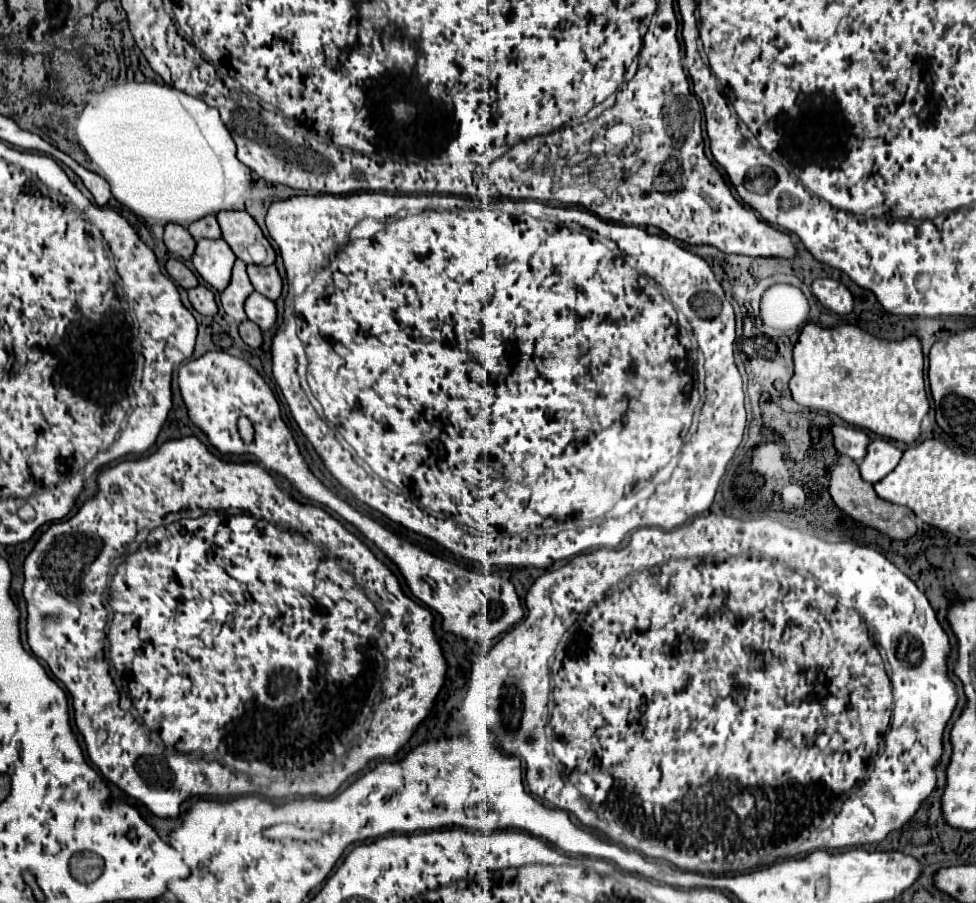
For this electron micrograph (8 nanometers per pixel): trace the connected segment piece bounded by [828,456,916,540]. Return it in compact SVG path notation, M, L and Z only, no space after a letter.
M842 456L838 466L834 468L832 472L832 478L830 478L830 496L832 500L836 502L836 506L846 512L850 518L870 526L870 528L876 528L884 534L888 534L890 538L894 540L908 540L910 536L916 534L916 516L910 508L906 506L898 506L898 504L890 504L882 498L878 498L878 494L874 492L874 486L870 482L864 482L860 472L858 472L858 464L848 458L848 456Z

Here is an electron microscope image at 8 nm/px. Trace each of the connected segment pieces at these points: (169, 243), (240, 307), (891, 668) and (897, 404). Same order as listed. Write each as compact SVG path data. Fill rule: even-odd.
M166 224L166 228L164 228L164 244L174 256L178 256L182 260L190 260L192 254L194 254L194 248L196 248L194 238L180 224Z
M242 260L234 262L232 268L232 280L228 284L228 288L220 294L222 298L222 306L226 310L228 316L232 316L236 322L244 322L246 314L244 314L244 300L254 292L252 282L248 280L246 274L246 264Z
M706 514L706 516L698 516L692 522L674 528L674 530L658 530L658 528L640 528L634 534L630 532L628 537L622 542L619 548L602 548L596 550L592 554L580 554L576 558L570 560L570 564L566 564L560 570L552 570L542 574L534 586L530 588L530 592L526 594L526 604L528 604L528 616L516 624L512 630L508 630L496 646L492 646L488 652L480 652L474 656L474 664L472 664L472 674L470 674L470 682L468 682L468 690L464 694L462 700L462 708L460 708L460 716L464 718L458 726L458 730L468 730L470 724L478 724L478 720L482 720L484 724L488 724L488 728L492 730L492 734L496 736L498 744L502 746L502 750L506 750L512 756L518 756L520 760L526 762L526 782L528 788L534 796L538 796L540 800L562 808L566 812L572 812L584 826L588 828L596 828L602 830L606 836L610 836L612 840L642 852L644 856L650 858L662 858L682 870L692 870L692 872L702 872L702 874L724 874L724 872L744 872L750 870L754 866L764 866L764 864L774 864L776 860L784 860L784 858L792 858L796 854L804 854L804 852L812 852L814 848L842 848L842 846L854 846L854 844L870 844L870 842L880 842L884 840L890 832L902 828L920 808L922 800L928 798L928 794L934 790L936 786L936 772L934 772L934 764L938 762L940 754L942 754L942 732L946 722L950 720L954 706L956 706L956 688L950 682L948 674L946 674L946 658L948 658L948 650L950 650L950 642L946 632L942 630L942 626L936 620L936 614L926 598L924 592L920 592L916 588L916 584L904 576L892 562L888 562L880 552L866 548L866 546L856 546L856 544L848 544L848 542L824 542L812 534L804 534L800 530L788 528L772 518L758 518L758 520L738 520L732 516L716 516L716 514ZM540 730L544 732L544 738L540 738ZM558 770L560 778L550 778L550 774Z
M808 322L802 328L798 344L794 346L794 376L790 380L790 392L800 406L838 414L848 424L906 444L918 438L920 422L930 408L924 392L924 356L920 340L916 336L896 342L878 340L852 324L824 328Z

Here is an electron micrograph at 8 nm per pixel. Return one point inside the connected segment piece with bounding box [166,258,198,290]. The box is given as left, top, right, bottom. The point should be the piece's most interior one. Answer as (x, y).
(176, 270)

